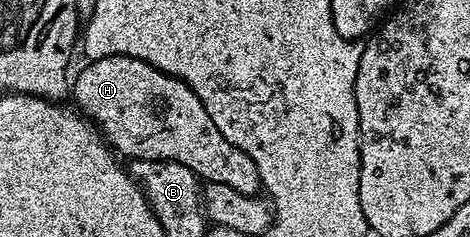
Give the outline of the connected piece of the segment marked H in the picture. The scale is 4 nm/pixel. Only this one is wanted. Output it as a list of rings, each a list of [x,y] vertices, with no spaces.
[[[106,56],[84,65],[79,77],[73,80],[74,107],[99,129],[103,139],[120,157],[181,162],[181,166],[189,166],[189,170],[193,170],[206,183],[233,186],[233,190],[250,196],[260,191],[259,171],[253,158],[233,147],[225,134],[213,126],[213,118],[209,118],[205,106],[201,106],[201,98],[193,94],[185,81],[132,56]]]

